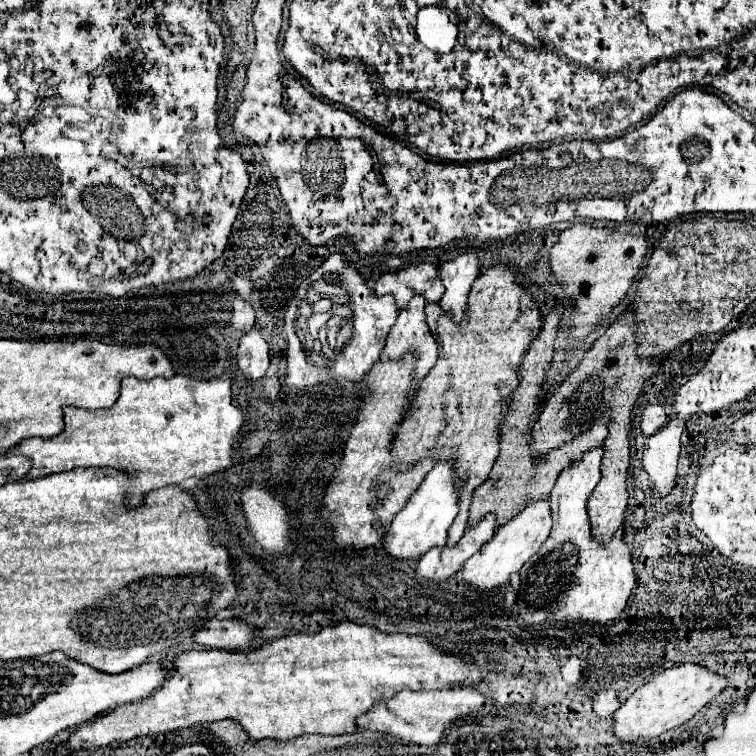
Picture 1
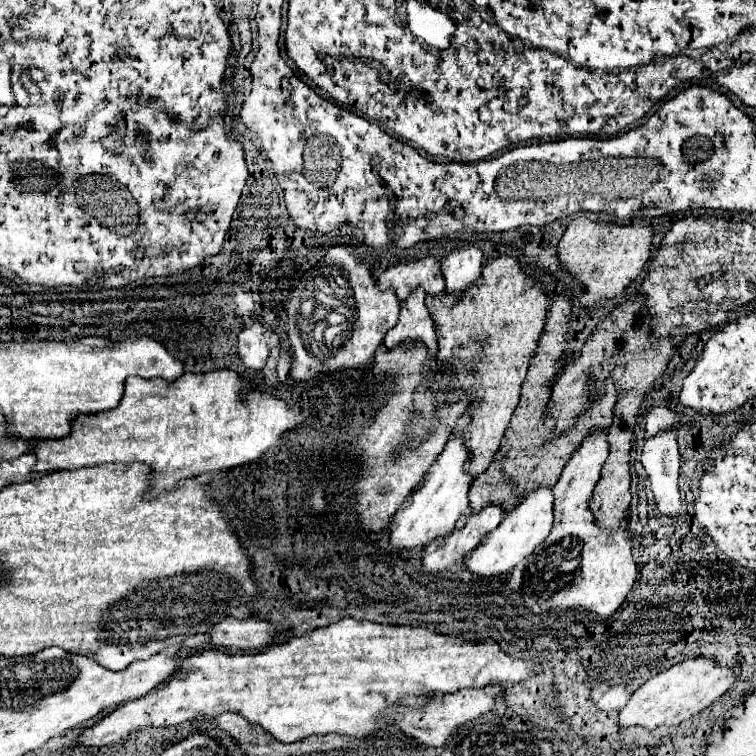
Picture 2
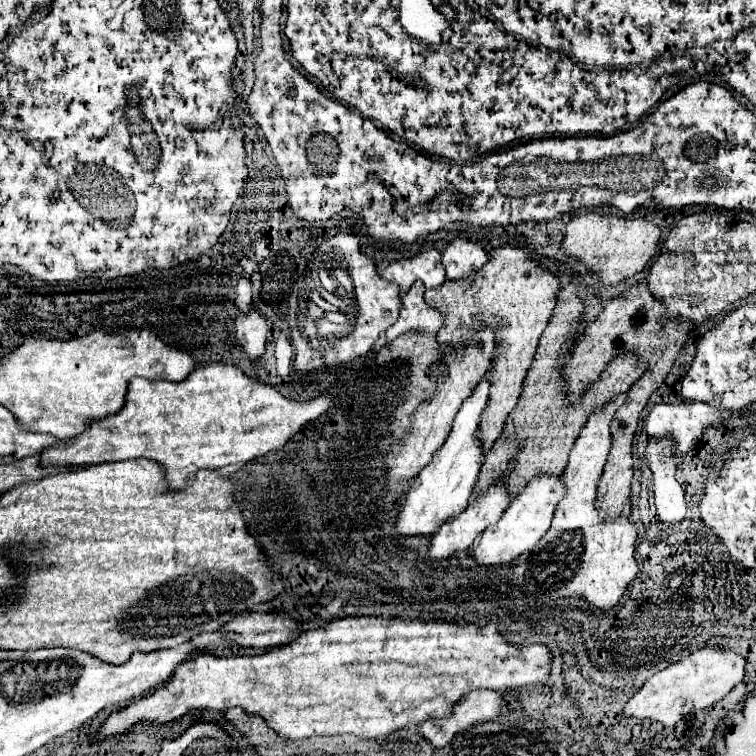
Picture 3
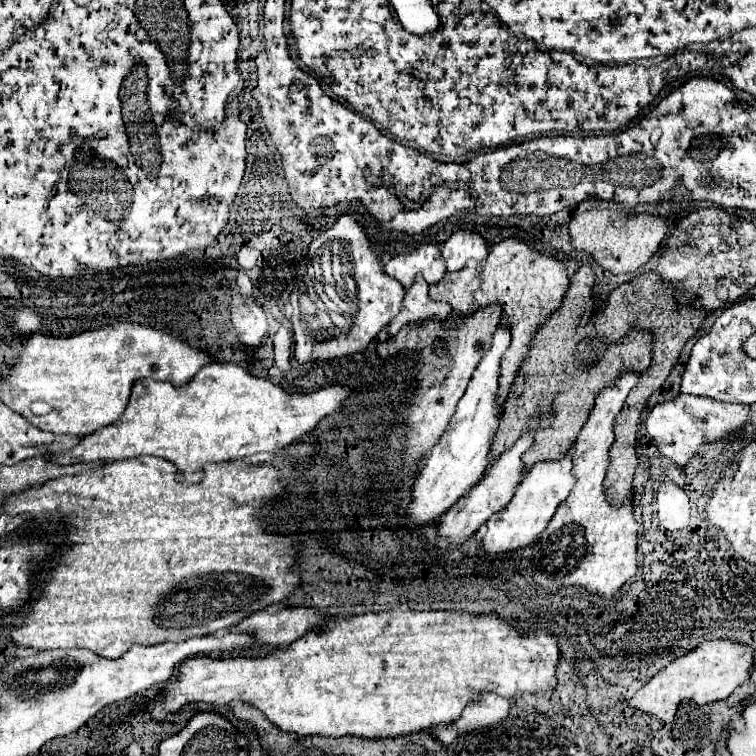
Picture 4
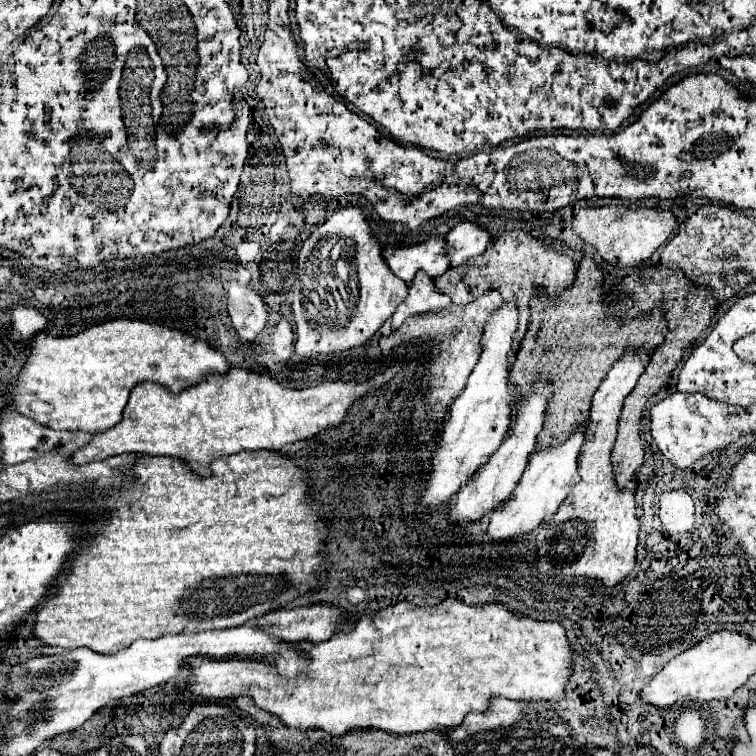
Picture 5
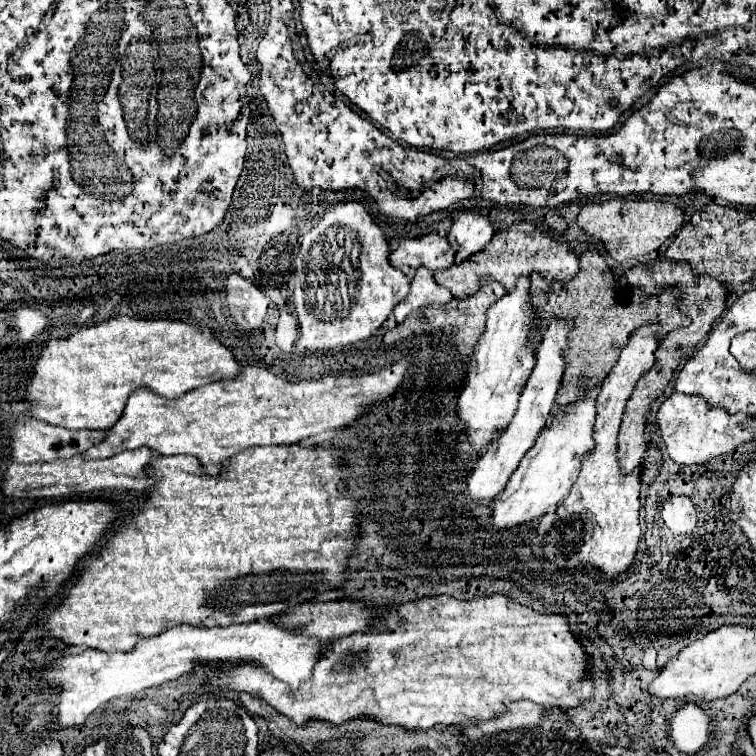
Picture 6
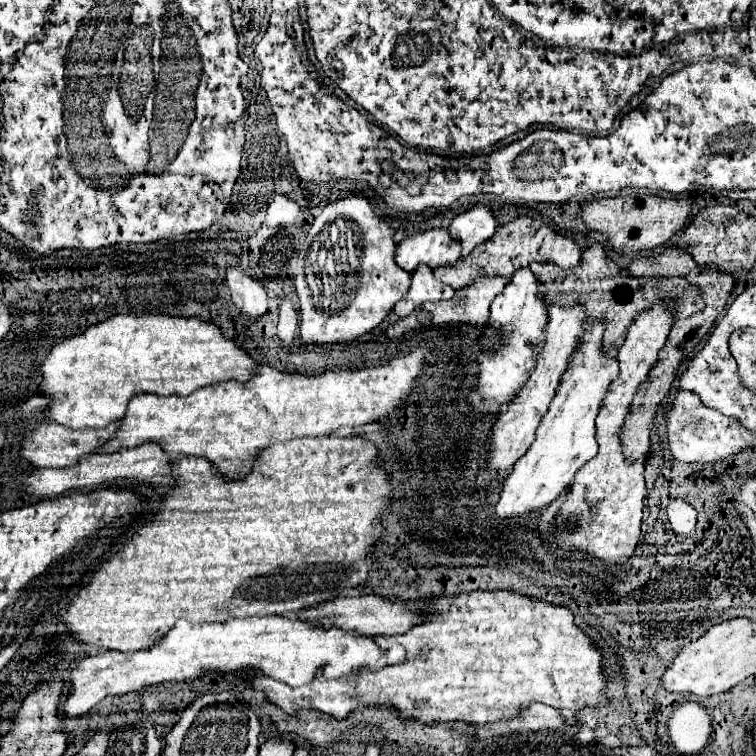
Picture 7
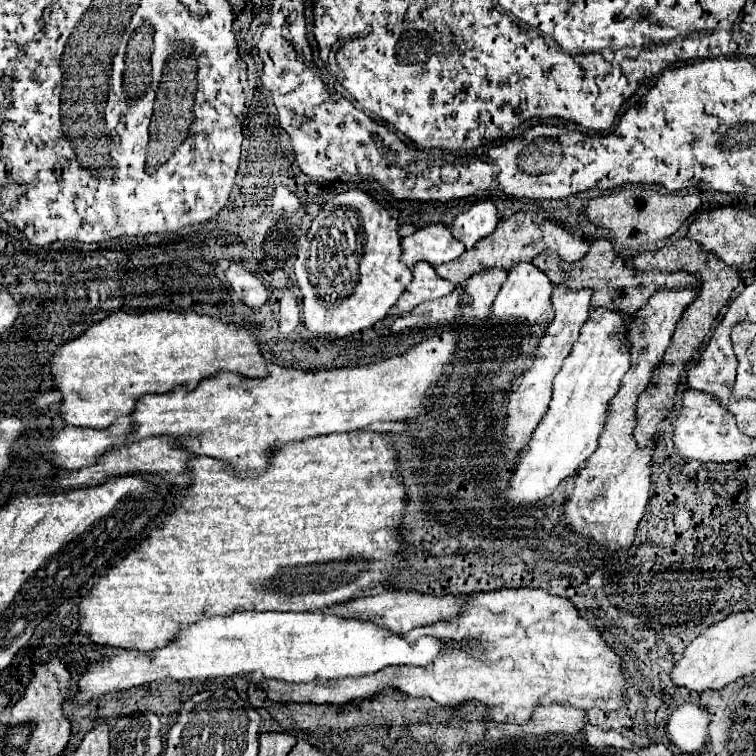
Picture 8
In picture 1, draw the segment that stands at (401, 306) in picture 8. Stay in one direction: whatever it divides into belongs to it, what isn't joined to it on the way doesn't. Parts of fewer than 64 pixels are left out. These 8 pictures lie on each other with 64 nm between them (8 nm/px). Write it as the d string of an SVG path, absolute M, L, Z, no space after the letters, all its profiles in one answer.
M414 296L410 302L408 302L408 308L400 310L400 316L396 320L396 324L392 326L388 338L386 338L386 346L384 346L384 352L382 356L384 358L392 358L392 360L398 360L400 356L404 356L406 352L414 354L416 356L416 368L414 368L414 374L412 374L412 390L410 390L410 396L408 396L408 410L412 408L412 398L414 398L414 392L420 384L420 380L430 372L430 368L436 364L438 360L438 344L428 328L428 322L426 322L426 314L424 314L424 304L426 300L422 296Z

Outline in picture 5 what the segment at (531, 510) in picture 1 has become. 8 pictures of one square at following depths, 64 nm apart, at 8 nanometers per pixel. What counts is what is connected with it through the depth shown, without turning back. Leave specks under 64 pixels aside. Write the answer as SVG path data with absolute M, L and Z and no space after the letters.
M590 420L580 422L576 426L576 430L564 442L552 444L548 448L542 448L542 450L534 450L530 454L526 470L524 470L520 482L516 484L516 490L512 492L512 496L504 504L500 504L500 508L494 508L490 514L488 534L492 540L498 542L498 540L506 540L506 538L524 536L530 530L534 530L540 522L554 516L554 512L558 510L562 500L568 496L568 492L580 480L578 456L580 456L582 444L586 440L588 424L590 424Z

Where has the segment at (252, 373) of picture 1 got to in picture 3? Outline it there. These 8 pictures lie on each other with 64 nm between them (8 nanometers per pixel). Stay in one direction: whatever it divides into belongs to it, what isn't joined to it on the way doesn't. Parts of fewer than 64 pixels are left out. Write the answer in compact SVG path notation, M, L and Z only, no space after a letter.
M254 308L248 312L238 310L238 314L236 314L236 338L252 360L260 358L264 354L268 330L270 330L268 318L264 314L260 314L258 310L254 310Z

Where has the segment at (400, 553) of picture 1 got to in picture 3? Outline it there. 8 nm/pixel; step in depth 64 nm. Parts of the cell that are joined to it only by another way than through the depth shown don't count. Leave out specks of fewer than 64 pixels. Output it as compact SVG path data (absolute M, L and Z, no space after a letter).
M482 376L482 380L472 390L472 396L464 400L460 412L456 414L448 440L442 444L440 450L436 450L436 456L432 456L430 464L422 468L416 480L412 480L412 486L406 492L404 506L398 516L400 534L436 534L440 530L440 524L448 516L458 514L468 506L468 500L474 492L484 460L484 446L480 444L478 432L480 432L482 412L488 404L488 392L490 392L490 378Z

